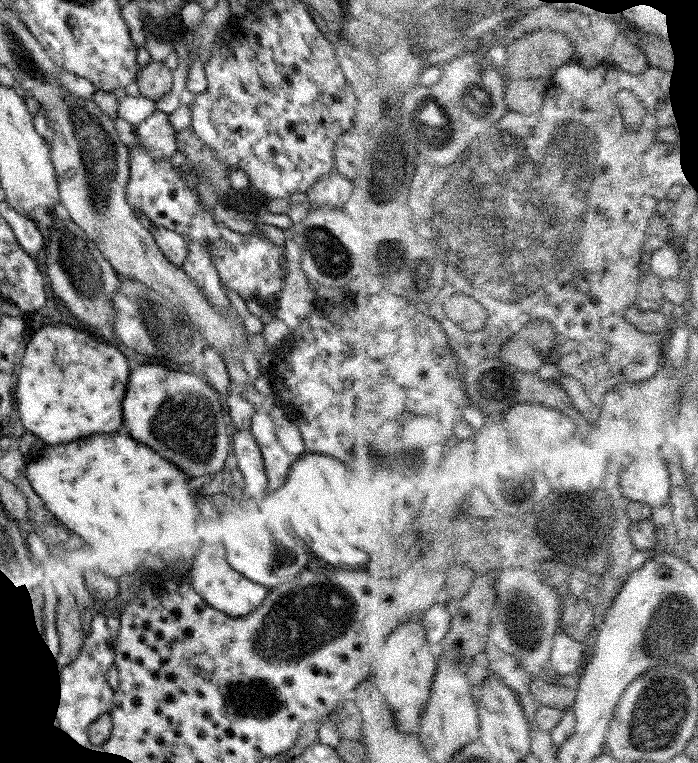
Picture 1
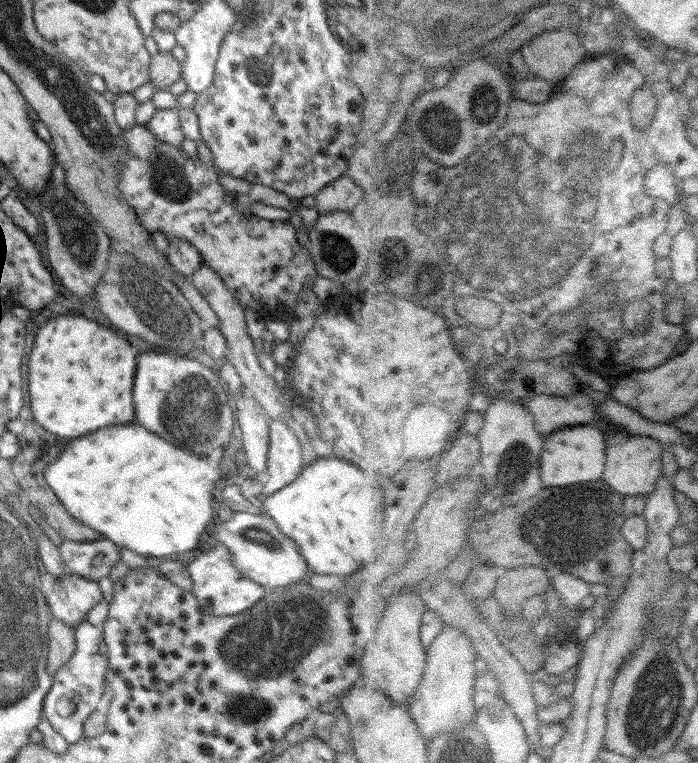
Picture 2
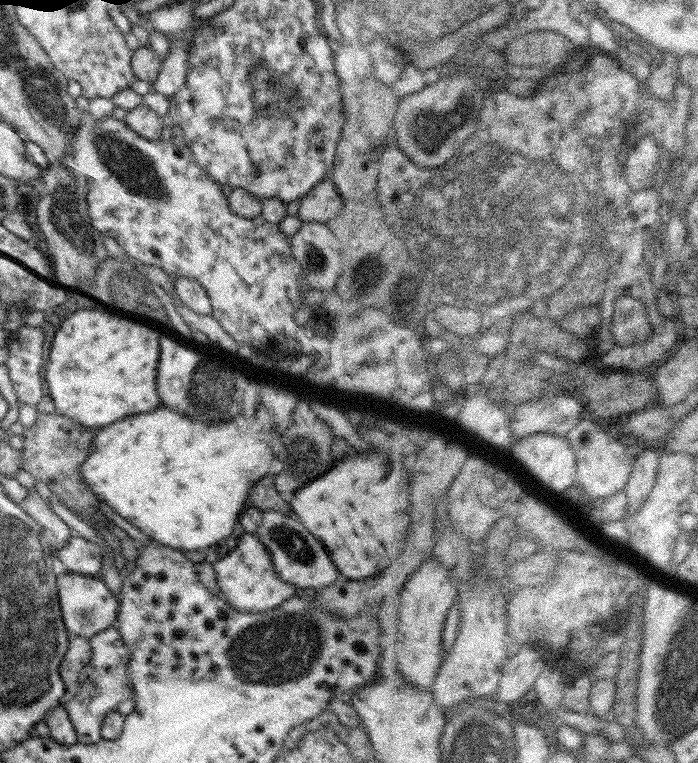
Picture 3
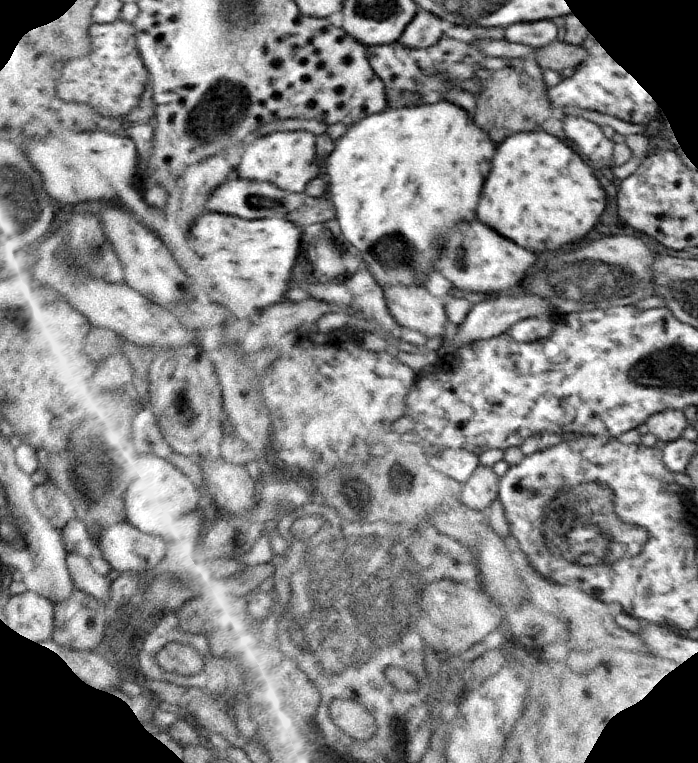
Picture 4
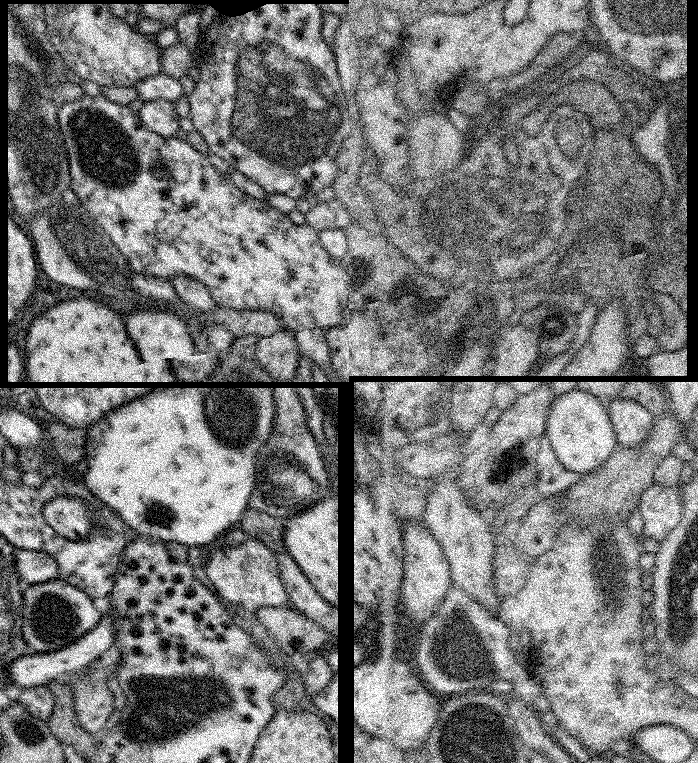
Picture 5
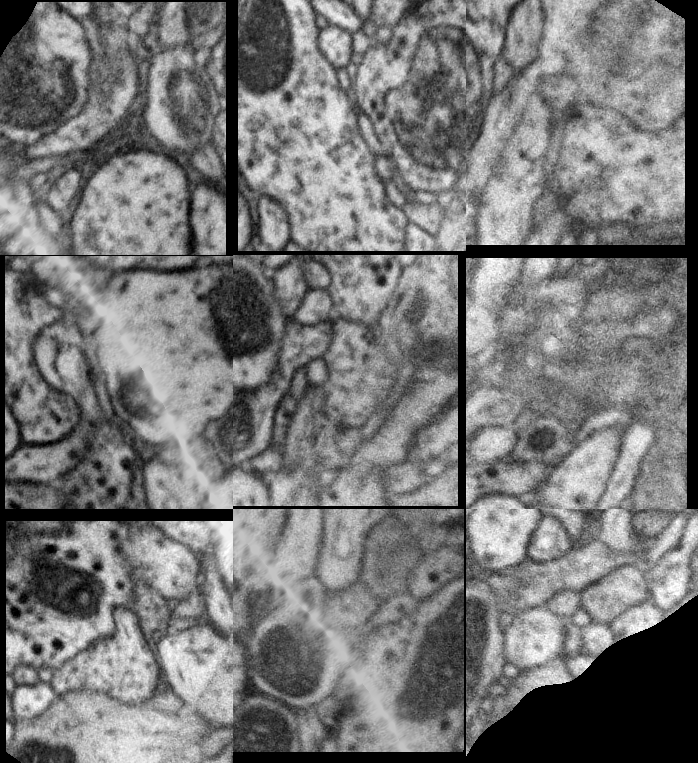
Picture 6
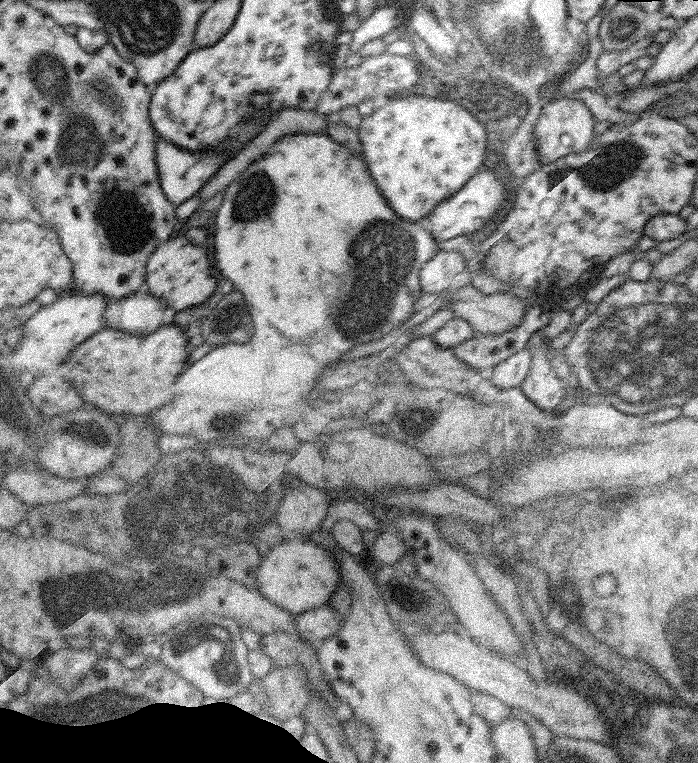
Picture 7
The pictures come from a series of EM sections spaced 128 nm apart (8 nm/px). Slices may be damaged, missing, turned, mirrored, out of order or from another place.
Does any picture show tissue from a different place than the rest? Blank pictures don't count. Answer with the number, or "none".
none

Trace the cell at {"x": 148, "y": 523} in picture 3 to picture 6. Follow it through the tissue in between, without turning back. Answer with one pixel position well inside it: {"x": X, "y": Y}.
{"x": 172, "y": 352}

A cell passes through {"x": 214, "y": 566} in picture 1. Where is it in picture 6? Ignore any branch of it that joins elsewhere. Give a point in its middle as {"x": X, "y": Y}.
{"x": 182, "y": 498}

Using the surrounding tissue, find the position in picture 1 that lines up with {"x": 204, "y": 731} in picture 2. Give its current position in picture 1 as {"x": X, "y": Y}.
{"x": 212, "y": 729}

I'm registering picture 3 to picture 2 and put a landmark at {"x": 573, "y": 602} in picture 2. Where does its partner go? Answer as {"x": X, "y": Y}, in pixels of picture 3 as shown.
{"x": 598, "y": 590}

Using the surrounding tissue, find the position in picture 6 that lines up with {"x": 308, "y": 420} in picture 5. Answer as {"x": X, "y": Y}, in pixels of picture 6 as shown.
{"x": 283, "y": 381}

